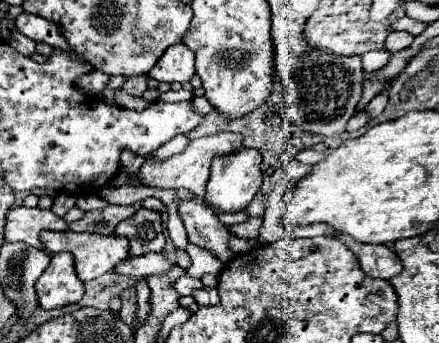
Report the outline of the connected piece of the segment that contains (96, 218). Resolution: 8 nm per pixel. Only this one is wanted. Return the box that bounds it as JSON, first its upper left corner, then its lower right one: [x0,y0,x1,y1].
[69,206,135,234]

